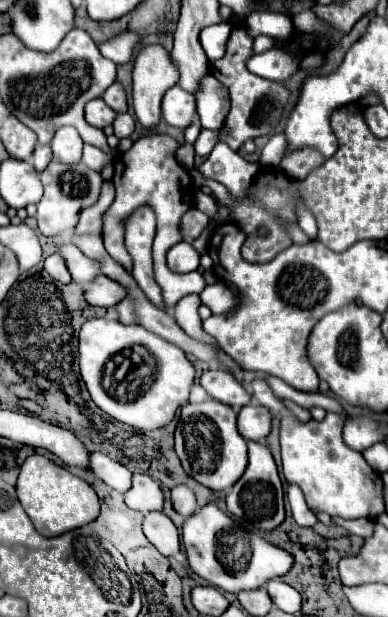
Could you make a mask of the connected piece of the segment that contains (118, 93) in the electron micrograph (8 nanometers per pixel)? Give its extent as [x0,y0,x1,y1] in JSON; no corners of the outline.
[102,81,128,113]

